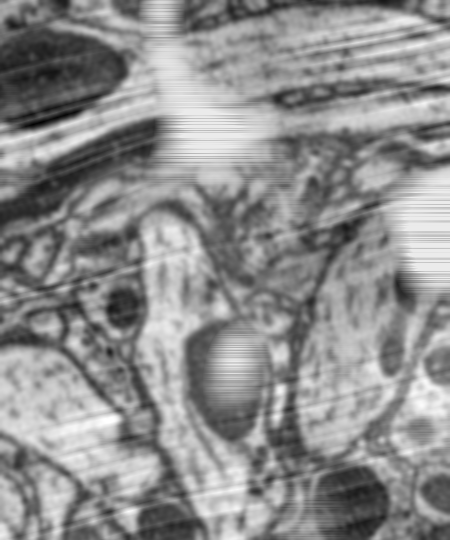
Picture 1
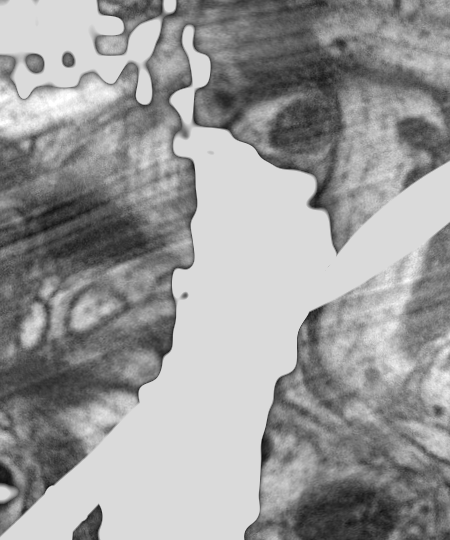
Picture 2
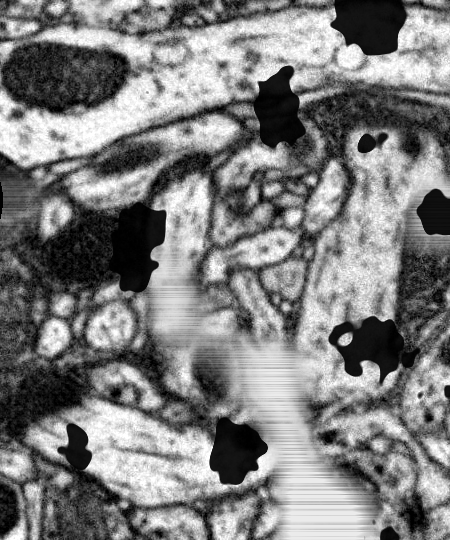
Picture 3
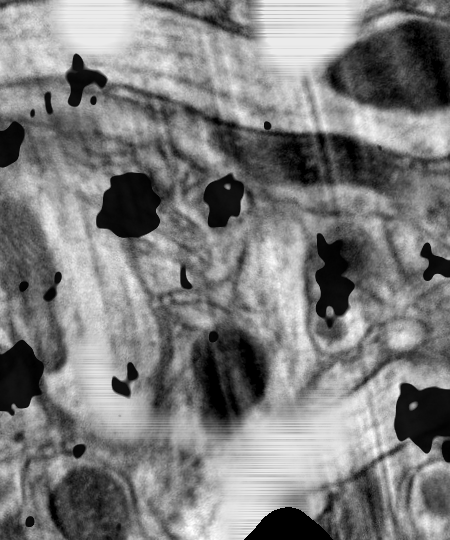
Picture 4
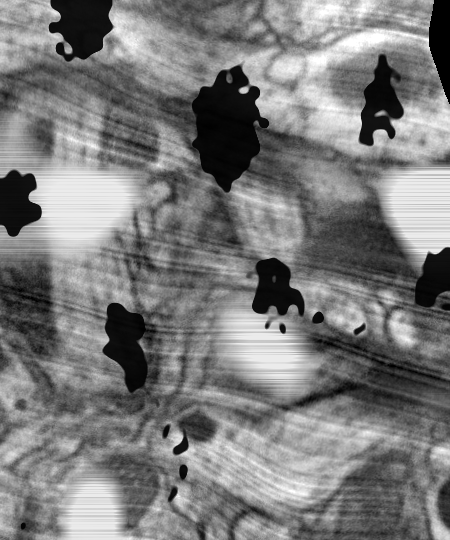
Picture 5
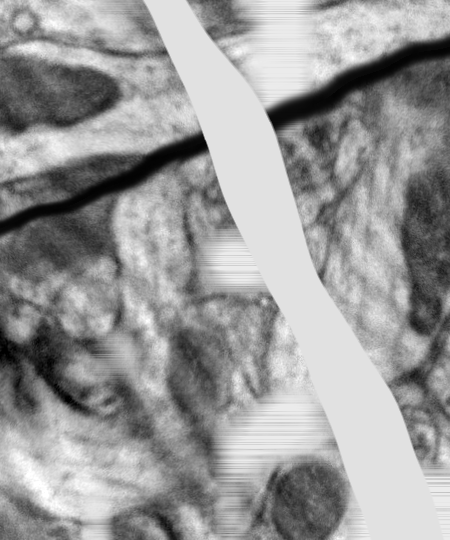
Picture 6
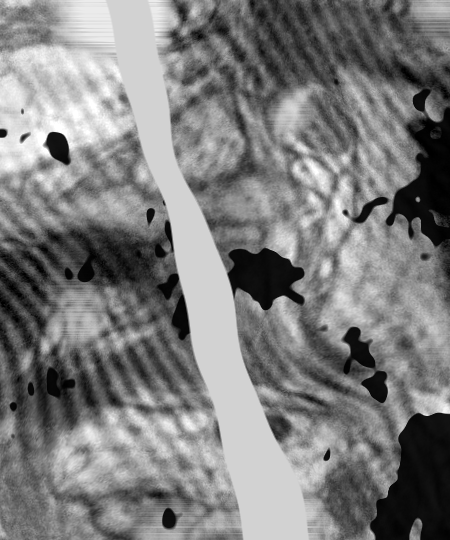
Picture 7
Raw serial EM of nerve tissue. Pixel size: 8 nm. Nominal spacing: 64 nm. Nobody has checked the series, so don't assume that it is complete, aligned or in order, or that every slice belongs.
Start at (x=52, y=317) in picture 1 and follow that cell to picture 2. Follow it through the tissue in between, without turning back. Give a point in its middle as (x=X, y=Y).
(x=33, y=325)

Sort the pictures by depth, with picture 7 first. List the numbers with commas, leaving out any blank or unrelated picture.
7, 2, 5, 3, 6, 4, 1

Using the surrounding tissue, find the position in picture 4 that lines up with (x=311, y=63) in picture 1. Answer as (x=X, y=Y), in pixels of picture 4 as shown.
(x=130, y=61)

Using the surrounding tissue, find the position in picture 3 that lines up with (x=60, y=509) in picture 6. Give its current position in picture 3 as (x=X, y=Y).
(x=119, y=490)

